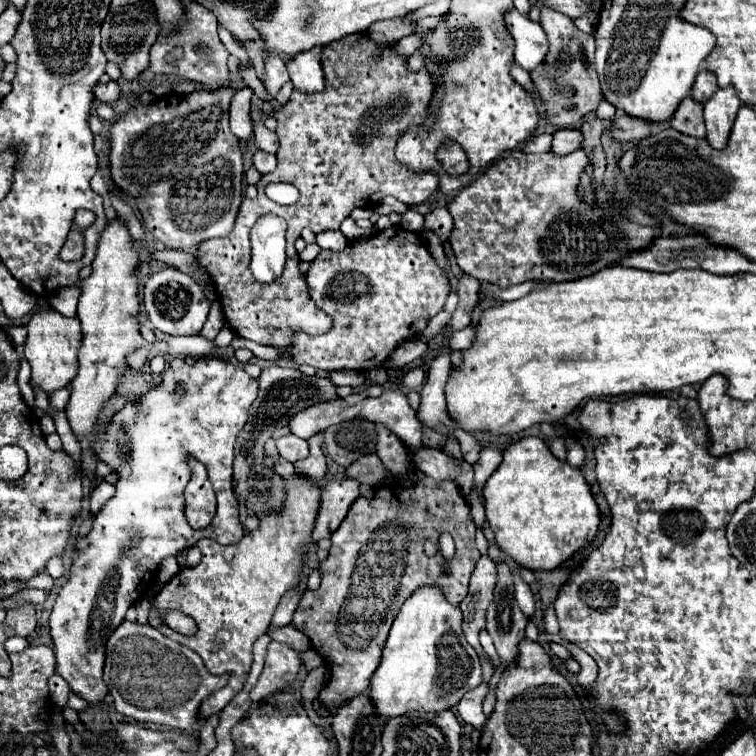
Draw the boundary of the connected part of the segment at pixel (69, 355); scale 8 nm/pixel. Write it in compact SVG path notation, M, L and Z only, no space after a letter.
M39 301L39 311L31 315L25 341L25 357L31 365L31 385L41 387L51 393L69 385L77 373L77 347L81 339L81 327L77 317L65 317L59 311L51 309L47 301Z

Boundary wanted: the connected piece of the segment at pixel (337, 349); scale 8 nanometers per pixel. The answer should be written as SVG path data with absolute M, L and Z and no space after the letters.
M379 231L373 239L353 241L345 251L321 251L307 271L309 293L319 309L333 317L333 327L323 337L311 337L305 333L295 335L293 345L287 349L297 365L313 365L325 373L339 369L367 371L383 365L389 355L405 341L415 339L425 331L431 317L435 317L449 293L449 279L441 273L435 259L421 243L421 237L411 231Z

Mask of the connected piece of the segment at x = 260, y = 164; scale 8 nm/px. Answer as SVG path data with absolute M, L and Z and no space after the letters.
M257 151L255 157L253 157L253 165L257 167L257 171L259 171L261 175L265 175L265 173L271 173L271 171L277 167L277 159L275 159L275 155L271 155L271 153Z

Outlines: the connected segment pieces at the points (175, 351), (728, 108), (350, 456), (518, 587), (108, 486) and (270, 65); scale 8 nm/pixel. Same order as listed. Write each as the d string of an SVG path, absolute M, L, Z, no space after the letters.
M171 337L169 355L191 355L191 357L209 357L217 355L215 343L207 337Z
M731 87L719 89L711 99L705 101L707 139L713 147L717 149L725 147L739 107L741 107L741 101L737 99L737 91L733 91Z
M351 419L339 425L333 425L325 431L325 449L329 457L341 467L349 467L363 455L375 453L377 445L377 425L365 419Z
M515 575L515 599L519 601L519 607L525 611L525 615L535 613L535 597L533 597L529 585L523 583L519 575Z
M101 481L91 495L91 513L95 515L113 495L115 495L115 485L109 481Z
M269 55L265 59L265 81L267 81L267 91L271 91L271 95L275 95L283 87L283 83L289 81L285 61L279 55Z

